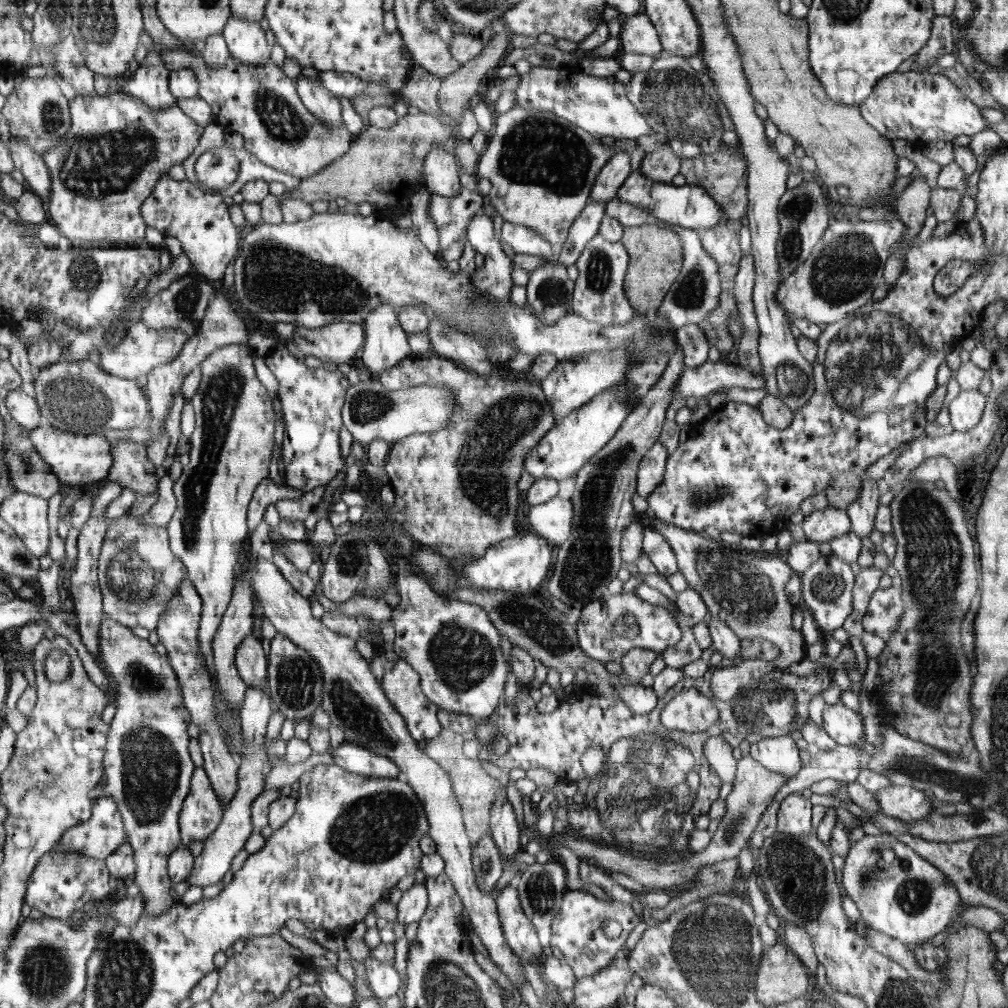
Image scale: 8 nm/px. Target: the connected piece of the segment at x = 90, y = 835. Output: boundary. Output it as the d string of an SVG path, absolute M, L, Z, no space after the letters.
M100 793L91 818L64 832L55 850L69 850L88 858L105 859L124 841L127 841L127 836L116 803L109 796Z

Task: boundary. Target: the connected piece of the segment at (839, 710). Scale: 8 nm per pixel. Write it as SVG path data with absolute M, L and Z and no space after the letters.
M842 703L826 705L823 721L824 730L838 745L853 747L865 734L865 726L856 711Z

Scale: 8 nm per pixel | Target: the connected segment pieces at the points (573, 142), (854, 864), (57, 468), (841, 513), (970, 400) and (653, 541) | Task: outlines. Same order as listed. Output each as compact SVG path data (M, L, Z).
M517 105L512 107L506 113L499 115L498 118L496 118L496 124L493 124L493 128L494 134L492 134L492 138L490 137L486 152L484 152L482 157L480 157L476 172L478 178L486 178L490 181L490 183L492 183L492 189L489 194L485 195L487 201L496 208L496 211L502 216L504 221L531 228L532 230L535 230L542 238L544 238L544 240L547 240L550 244L554 244L558 247L564 244L564 241L570 234L572 223L574 223L576 219L579 219L579 216L587 207L587 203L591 197L592 188L594 187L596 180L598 180L599 173L602 169L612 159L614 159L616 155L619 155L620 152L630 154L638 148L636 139L624 139L616 142L614 146L605 146L601 143L600 138L594 137L591 133L585 132L582 128L575 127L571 121L566 120L564 117L556 116L556 113L554 112L540 112L530 108L520 108Z
M888 833L865 835L852 842L842 868L842 888L842 893L849 896L859 908L862 924L898 939L906 946L908 944L919 946L942 930L946 930L957 908L962 905L957 888L939 868L914 852L911 846L898 840L896 835Z
M41 424L29 431L29 437L35 450L43 457L44 462L50 465L64 487L82 486L88 482L98 484L110 477L111 464L114 463L114 442L106 440L99 433L69 433L52 425Z
M828 506L805 516L802 528L808 541L828 542L847 534L851 530L851 520L845 509Z
M961 390L951 402L950 419L954 430L967 432L974 428L983 415L986 408L987 397L976 390Z
M643 524L643 554L655 564L658 572L666 578L678 571L677 558L670 543L660 531Z

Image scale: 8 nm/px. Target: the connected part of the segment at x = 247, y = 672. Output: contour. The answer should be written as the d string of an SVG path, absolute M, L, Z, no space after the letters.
M252 634L239 645L235 656L239 676L247 686L256 686L260 690L267 689L267 647L266 642L255 638Z

